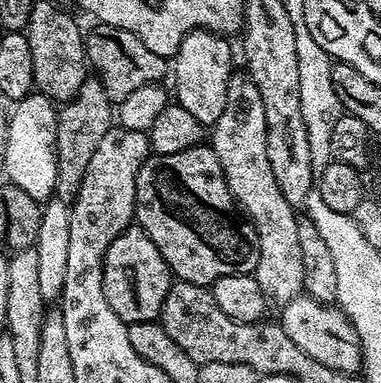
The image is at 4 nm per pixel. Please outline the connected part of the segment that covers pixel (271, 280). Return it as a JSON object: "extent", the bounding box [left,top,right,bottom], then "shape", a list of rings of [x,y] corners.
{"extent":[210,75,304,302],"shape":[[[233,75],[230,79],[226,91],[226,111],[222,111],[216,124],[211,126],[210,144],[212,150],[218,155],[218,163],[222,163],[222,171],[232,192],[232,198],[256,228],[260,254],[254,276],[258,287],[262,287],[265,298],[269,302],[293,301],[295,297],[304,293],[302,247],[298,243],[298,214],[290,203],[286,203],[278,187],[278,179],[274,179],[274,171],[270,171],[270,159],[266,156],[266,110],[262,107],[262,95],[258,95],[258,87],[254,87],[254,83],[248,76]]]}

